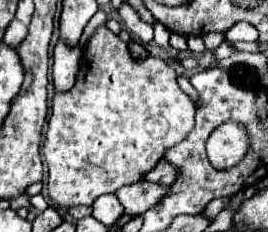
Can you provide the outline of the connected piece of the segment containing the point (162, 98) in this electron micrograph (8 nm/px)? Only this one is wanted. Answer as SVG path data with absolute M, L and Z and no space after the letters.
M105 24L95 30L85 46L75 86L67 92L55 92L53 96L53 114L49 120L43 154L49 168L47 190L57 206L91 206L97 196L111 194L119 186L141 180L143 174L151 170L169 148L187 138L187 132L191 132L195 126L195 104L177 86L175 78L175 68L167 60L157 56L133 60L127 44Z

